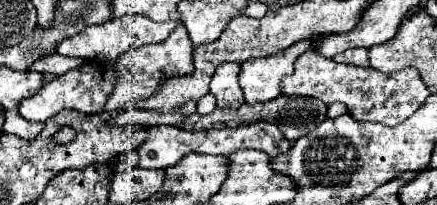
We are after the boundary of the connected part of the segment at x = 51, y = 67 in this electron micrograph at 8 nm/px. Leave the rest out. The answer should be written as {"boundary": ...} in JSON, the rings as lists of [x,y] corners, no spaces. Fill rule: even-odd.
{"boundary":[[[52,54],[52,56],[46,56],[44,60],[40,60],[38,64],[32,66],[32,70],[38,70],[42,74],[54,74],[54,76],[60,76],[72,68],[78,68],[82,64],[80,58],[66,58],[66,56],[60,56],[60,54]]]}

